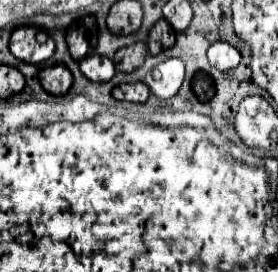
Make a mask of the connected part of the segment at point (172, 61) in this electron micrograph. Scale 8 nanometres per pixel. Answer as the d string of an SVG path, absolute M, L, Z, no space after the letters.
M168 58L166 62L156 64L146 74L146 86L158 98L172 98L180 90L184 80L184 62L178 58Z

